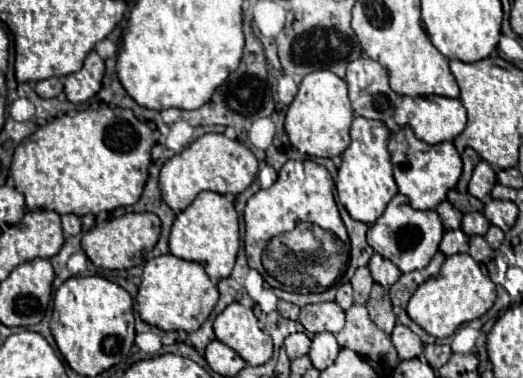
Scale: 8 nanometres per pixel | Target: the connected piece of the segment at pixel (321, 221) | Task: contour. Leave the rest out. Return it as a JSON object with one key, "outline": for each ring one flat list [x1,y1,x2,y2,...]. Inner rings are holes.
{"outline":[[311,159,289,160,279,171,279,179,269,187,257,191,245,207,245,249,247,249,247,259,249,267,257,269,259,273,263,271,261,265,261,253,267,245,267,241,279,233,293,231,297,223,309,221,313,225,319,225,331,233,335,233,341,241,349,241,345,225,339,217,335,197,333,197,333,179,329,171,321,165,317,165]]}

